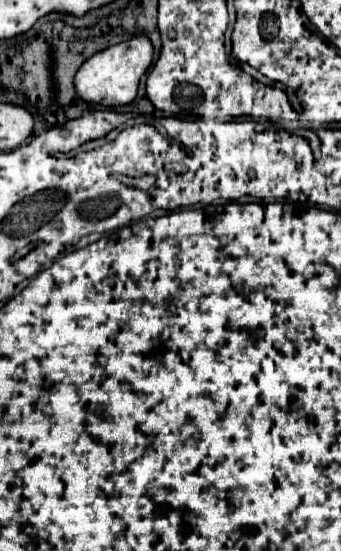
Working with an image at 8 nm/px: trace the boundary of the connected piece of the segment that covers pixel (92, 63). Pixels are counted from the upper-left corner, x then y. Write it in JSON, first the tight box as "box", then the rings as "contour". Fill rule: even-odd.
{"box":[74,35,152,107],"contour":[[[138,35],[130,41],[112,45],[104,49],[102,53],[92,55],[76,73],[74,89],[76,97],[84,103],[98,103],[104,107],[122,107],[130,105],[136,99],[140,77],[146,73],[146,69],[152,63],[152,43],[148,37]]]}

